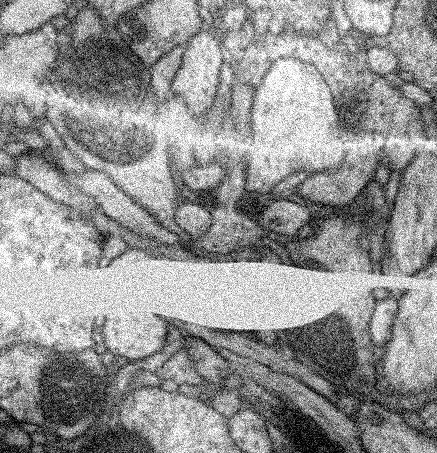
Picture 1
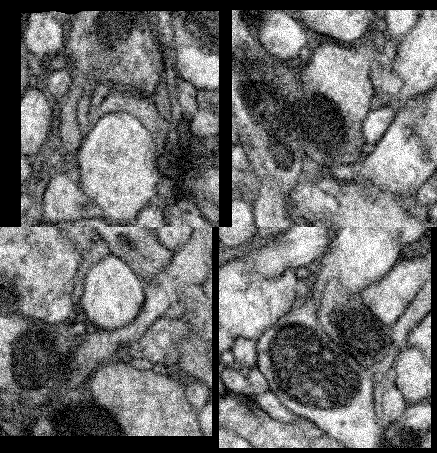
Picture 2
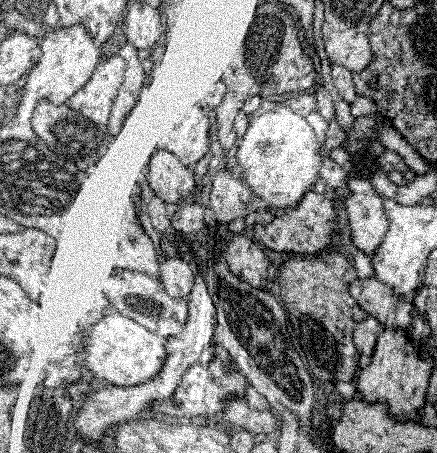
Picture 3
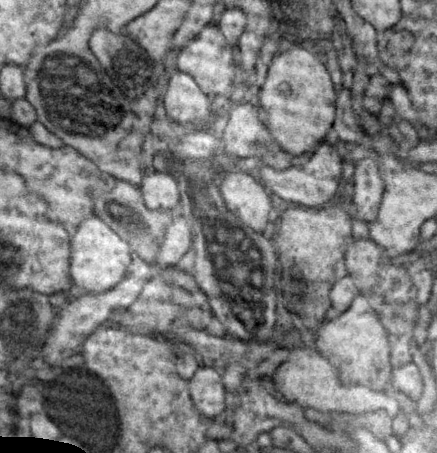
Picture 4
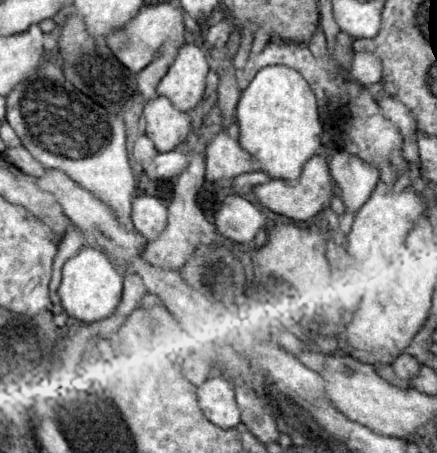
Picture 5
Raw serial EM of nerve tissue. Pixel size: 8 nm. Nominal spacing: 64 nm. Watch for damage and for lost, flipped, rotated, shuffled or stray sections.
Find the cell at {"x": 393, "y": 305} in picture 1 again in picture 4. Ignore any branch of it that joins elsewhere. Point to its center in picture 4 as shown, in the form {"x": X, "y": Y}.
{"x": 343, "y": 295}

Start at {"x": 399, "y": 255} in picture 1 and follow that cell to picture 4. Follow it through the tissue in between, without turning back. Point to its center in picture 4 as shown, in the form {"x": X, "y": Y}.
{"x": 411, "y": 197}

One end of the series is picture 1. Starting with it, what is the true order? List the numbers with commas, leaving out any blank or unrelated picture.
1, 5, 2, 3, 4

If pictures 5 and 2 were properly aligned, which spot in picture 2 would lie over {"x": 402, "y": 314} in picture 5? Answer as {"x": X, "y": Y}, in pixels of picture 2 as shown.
{"x": 425, "y": 145}

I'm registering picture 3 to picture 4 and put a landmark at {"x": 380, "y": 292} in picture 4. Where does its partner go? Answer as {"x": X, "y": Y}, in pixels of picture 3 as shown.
{"x": 401, "y": 330}

